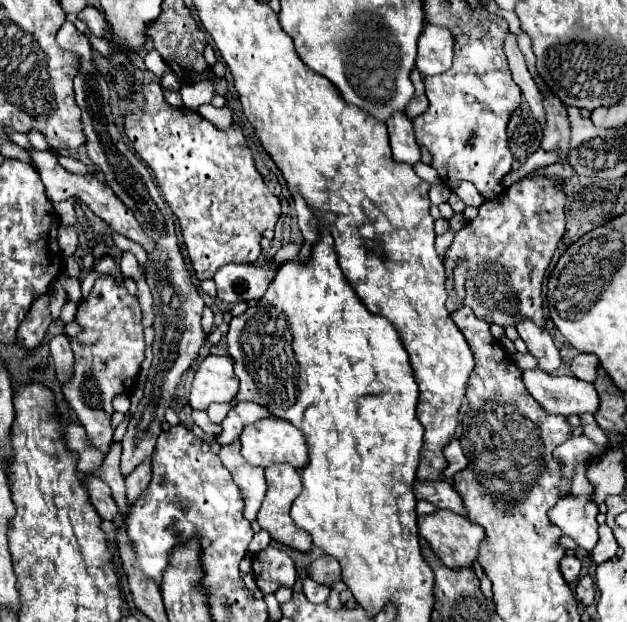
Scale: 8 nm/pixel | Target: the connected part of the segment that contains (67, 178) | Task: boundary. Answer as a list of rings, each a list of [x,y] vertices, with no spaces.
[[[30,150],[28,154],[30,154],[30,158],[32,158],[32,162],[34,162],[40,178],[42,178],[42,182],[44,182],[44,186],[46,186],[46,196],[48,196],[48,200],[50,200],[54,206],[60,204],[60,202],[64,202],[64,200],[68,200],[68,198],[78,198],[78,200],[82,200],[84,204],[88,204],[90,210],[92,210],[96,216],[100,216],[114,232],[118,232],[118,234],[122,234],[122,236],[138,242],[144,250],[148,250],[148,254],[154,250],[154,242],[142,232],[142,228],[140,228],[140,224],[136,222],[134,214],[132,214],[132,212],[114,196],[114,192],[112,192],[106,184],[102,184],[96,176],[90,176],[90,174],[82,176],[82,174],[76,174],[76,172],[68,172],[66,168],[62,168],[62,166],[58,164],[56,156],[50,154],[50,152]]]

